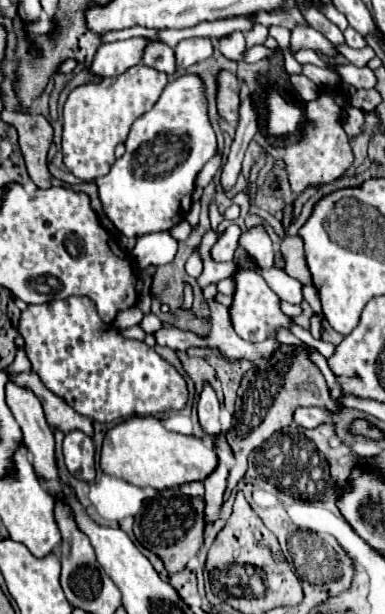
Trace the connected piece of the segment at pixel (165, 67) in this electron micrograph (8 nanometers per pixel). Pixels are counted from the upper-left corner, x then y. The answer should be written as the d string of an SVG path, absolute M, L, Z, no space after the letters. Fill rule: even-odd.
M167 44L161 46L149 46L149 50L145 50L145 58L141 60L141 64L145 66L153 66L161 72L167 74L175 74L177 72L177 60L175 60L175 50Z

